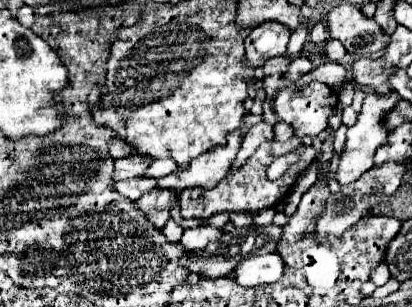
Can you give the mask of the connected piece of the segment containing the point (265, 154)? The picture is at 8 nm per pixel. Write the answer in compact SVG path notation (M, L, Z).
M288 140L284 144L274 142L270 150L262 150L262 146L254 152L254 156L248 160L246 166L242 166L238 172L222 178L214 188L210 190L202 190L202 188L192 188L192 190L184 190L180 192L180 206L182 218L202 218L208 220L210 216L218 214L218 212L256 212L262 208L272 208L274 204L278 204L278 200L282 196L286 196L288 186L286 184L274 184L266 178L266 170L272 164L272 158L284 156L288 152L298 152L300 158L300 172L310 164L310 148L308 146L300 146L298 140Z

